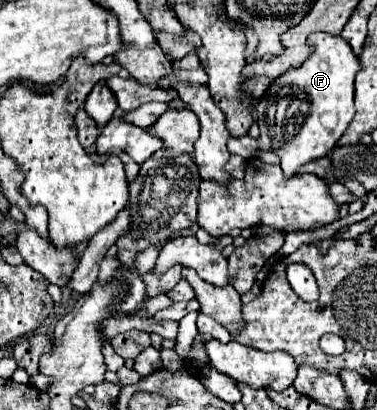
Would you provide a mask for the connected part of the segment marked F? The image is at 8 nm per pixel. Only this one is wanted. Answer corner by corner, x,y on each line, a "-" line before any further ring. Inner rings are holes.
315,32
309,36
307,44
313,46
311,56
301,66
289,68
275,80
275,94
269,90
257,100
255,110
261,136
257,140
249,136
229,140
229,152
243,158
251,158
253,150
275,152
281,158
285,178
295,176
303,164
327,156
355,116
353,80
357,70
361,70
359,58
341,36
-
321,116
329,116
329,126

